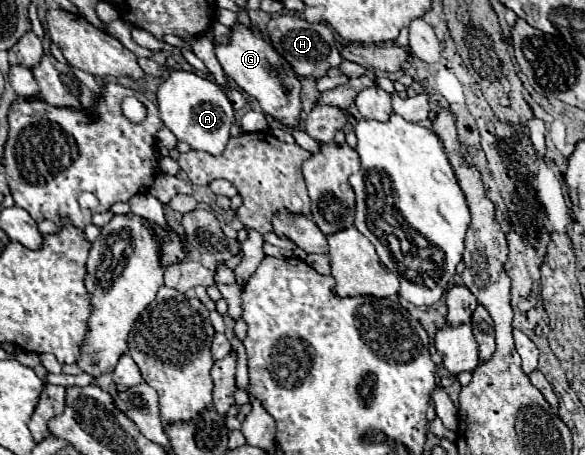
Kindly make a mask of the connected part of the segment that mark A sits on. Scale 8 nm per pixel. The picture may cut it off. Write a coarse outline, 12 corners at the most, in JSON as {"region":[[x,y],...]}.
{"region":[[191,71],[157,91],[163,125],[195,151],[221,155],[233,125],[225,91]]}

